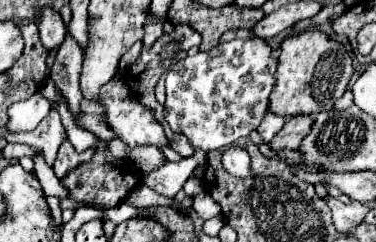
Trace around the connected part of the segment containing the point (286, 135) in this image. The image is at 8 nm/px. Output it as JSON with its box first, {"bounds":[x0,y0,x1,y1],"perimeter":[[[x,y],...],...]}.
{"bounds":[270,115,314,149],"perimeter":[[[300,115],[300,117],[290,117],[282,131],[270,141],[270,149],[298,149],[302,143],[302,137],[310,133],[310,125],[314,125],[314,115]]]}

